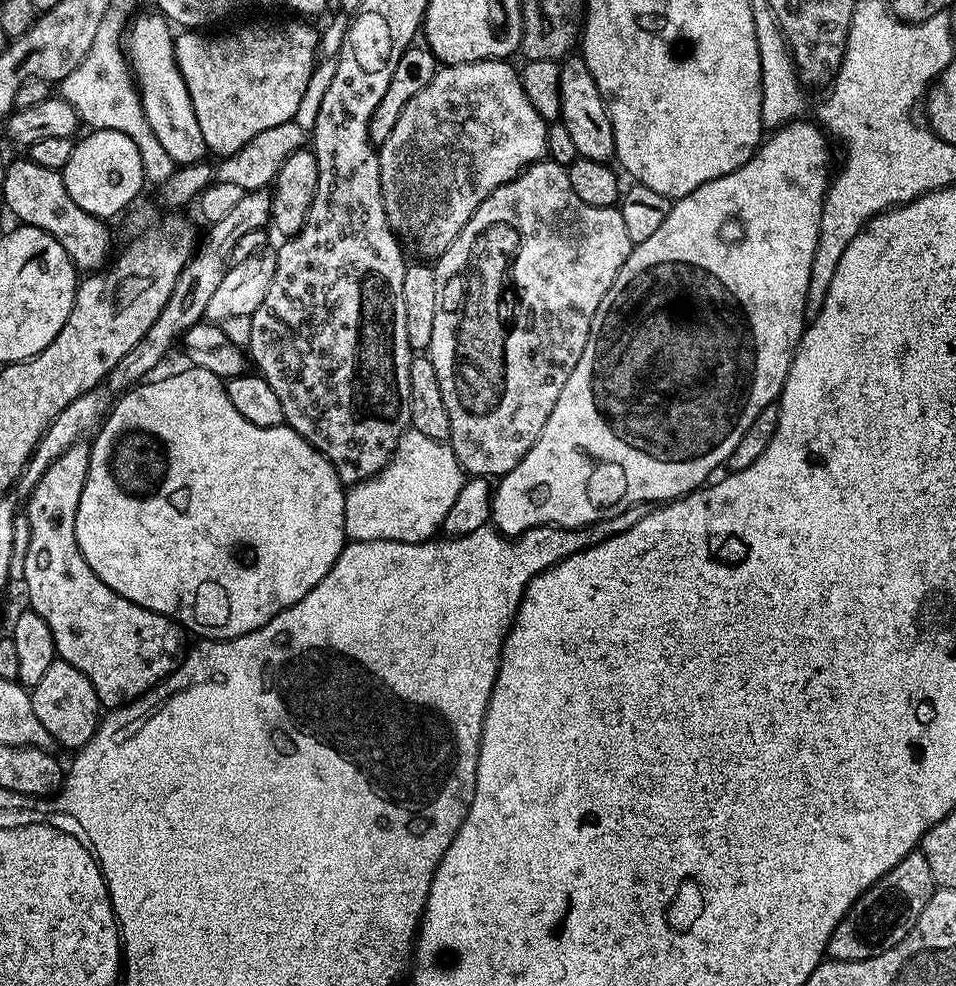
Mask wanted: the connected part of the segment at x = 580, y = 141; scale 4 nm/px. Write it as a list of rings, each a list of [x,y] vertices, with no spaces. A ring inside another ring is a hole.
[[[569,55],[560,64],[560,93],[562,94],[560,120],[574,141],[577,157],[581,160],[609,163],[616,155],[612,120],[608,117],[608,106],[594,82],[594,74],[590,74],[590,66],[586,66],[583,55]]]

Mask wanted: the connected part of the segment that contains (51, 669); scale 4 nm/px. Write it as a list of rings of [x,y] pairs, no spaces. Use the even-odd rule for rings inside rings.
[[[56,659],[50,662],[46,674],[30,689],[34,710],[40,713],[42,726],[46,726],[52,733],[53,741],[89,740],[96,733],[96,726],[102,719],[102,705],[90,678],[82,674],[70,662]]]

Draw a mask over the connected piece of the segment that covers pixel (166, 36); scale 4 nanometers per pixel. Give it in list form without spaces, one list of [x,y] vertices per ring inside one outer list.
[[[159,14],[142,16],[133,26],[131,23],[128,32],[130,40],[126,42],[130,70],[140,90],[140,104],[146,120],[150,122],[150,130],[154,130],[154,138],[158,138],[166,154],[170,154],[173,165],[199,164],[209,151],[206,138],[202,138],[202,129],[198,127],[186,82],[176,65],[176,45],[171,30],[169,21]]]

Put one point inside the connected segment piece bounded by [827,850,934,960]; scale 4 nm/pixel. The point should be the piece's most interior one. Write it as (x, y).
(883, 915)

